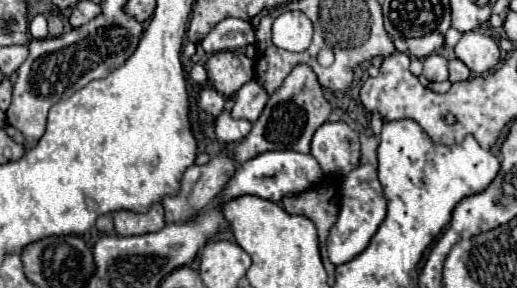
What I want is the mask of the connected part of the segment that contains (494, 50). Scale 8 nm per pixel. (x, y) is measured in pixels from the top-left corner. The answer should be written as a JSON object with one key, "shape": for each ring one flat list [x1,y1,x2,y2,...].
{"shape":[[464,32,454,48,460,58,474,74,484,74,500,62,500,48,494,38,482,32]]}

